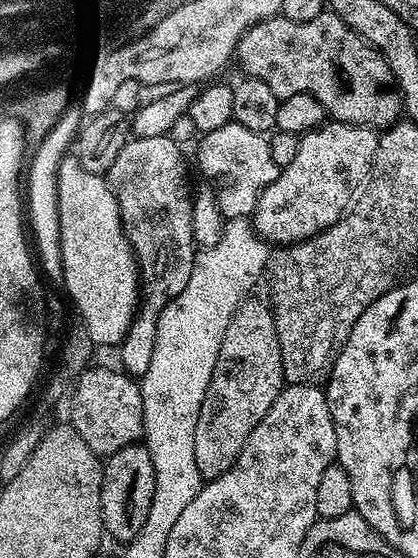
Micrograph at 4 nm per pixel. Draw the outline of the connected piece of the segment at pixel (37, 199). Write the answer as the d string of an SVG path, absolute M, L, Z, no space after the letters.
M69 105L61 113L57 121L47 129L45 136L37 143L38 148L31 162L29 159L26 168L26 177L28 176L26 216L36 253L36 260L45 281L58 287L64 284L63 258L60 252L58 189L56 188L58 166L60 160L67 155L69 148L73 145L74 137L78 134L83 118L84 116L79 105Z

